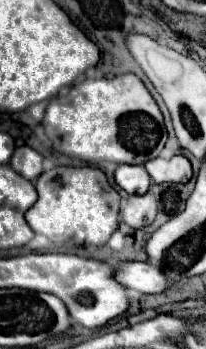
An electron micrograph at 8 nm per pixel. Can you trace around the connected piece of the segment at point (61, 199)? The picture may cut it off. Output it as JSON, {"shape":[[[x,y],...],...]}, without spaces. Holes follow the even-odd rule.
{"shape":[[[57,166],[53,170],[43,172],[35,180],[35,188],[39,192],[39,200],[25,212],[27,224],[31,226],[33,232],[45,234],[51,240],[95,244],[95,246],[105,246],[109,236],[115,232],[117,214],[119,214],[119,204],[117,204],[119,196],[109,186],[101,170]],[[105,200],[107,208],[99,208],[105,206]]]}

